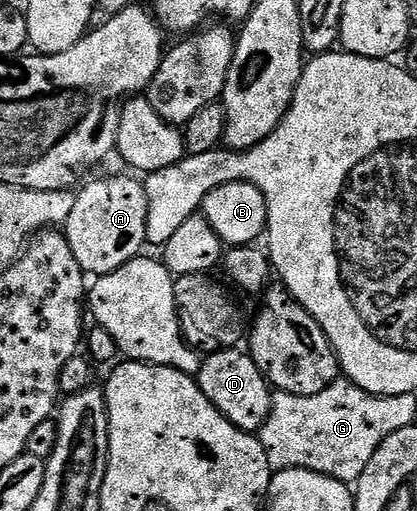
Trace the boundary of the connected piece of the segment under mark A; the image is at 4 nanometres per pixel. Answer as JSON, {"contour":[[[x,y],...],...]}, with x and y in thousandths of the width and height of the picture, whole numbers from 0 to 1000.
{"contour":[[[237,348],[216,356],[182,378],[175,415],[165,415],[165,431],[156,436],[161,476],[175,485],[175,501],[185,501],[185,517],[194,517],[201,538],[269,536],[300,515],[336,503],[341,489],[333,487],[353,481],[353,380],[336,350]]]}

